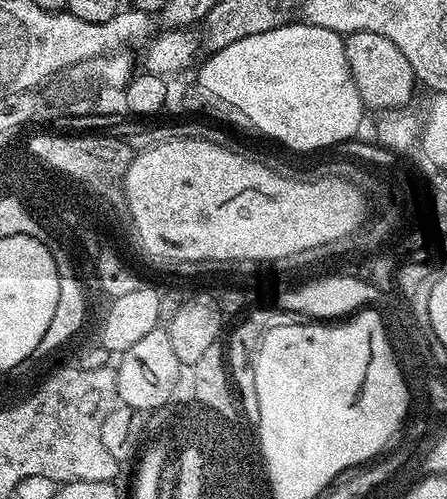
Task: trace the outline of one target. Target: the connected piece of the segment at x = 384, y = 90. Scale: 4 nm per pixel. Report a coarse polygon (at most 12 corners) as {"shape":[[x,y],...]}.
{"shape":[[372,31],[345,38],[363,106],[405,110],[416,78],[404,51]]}

